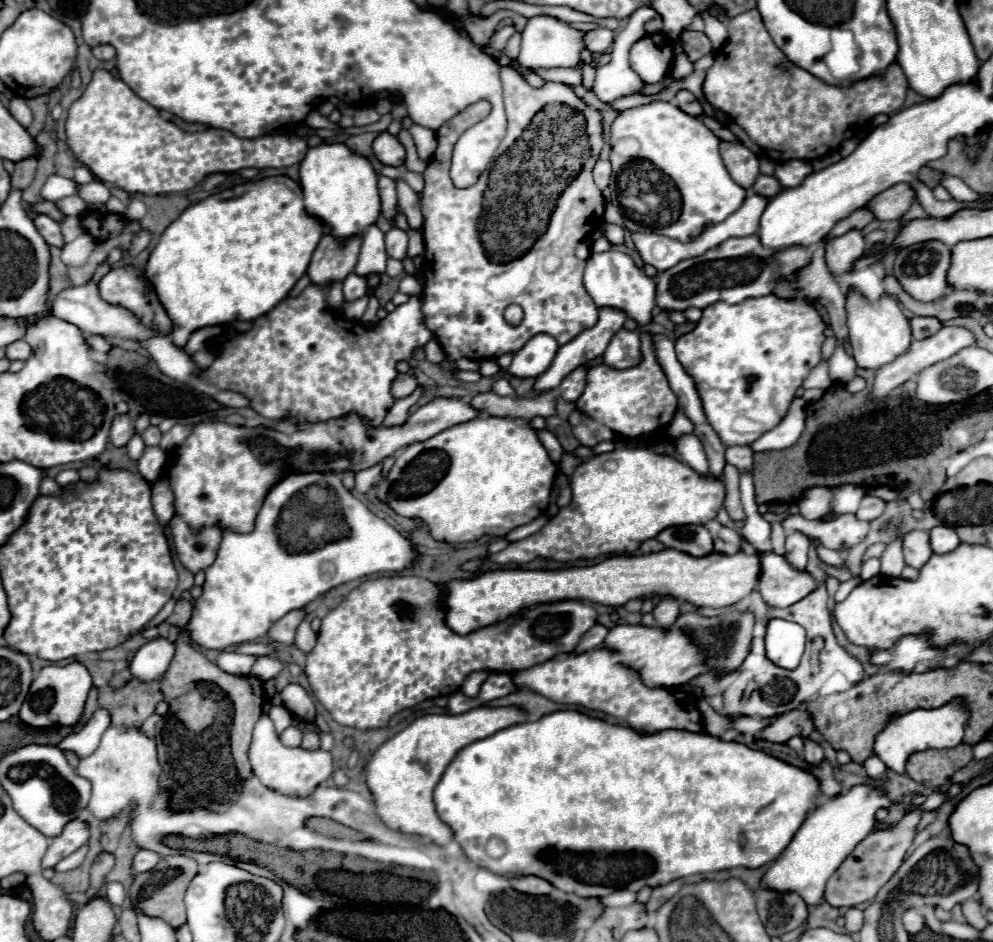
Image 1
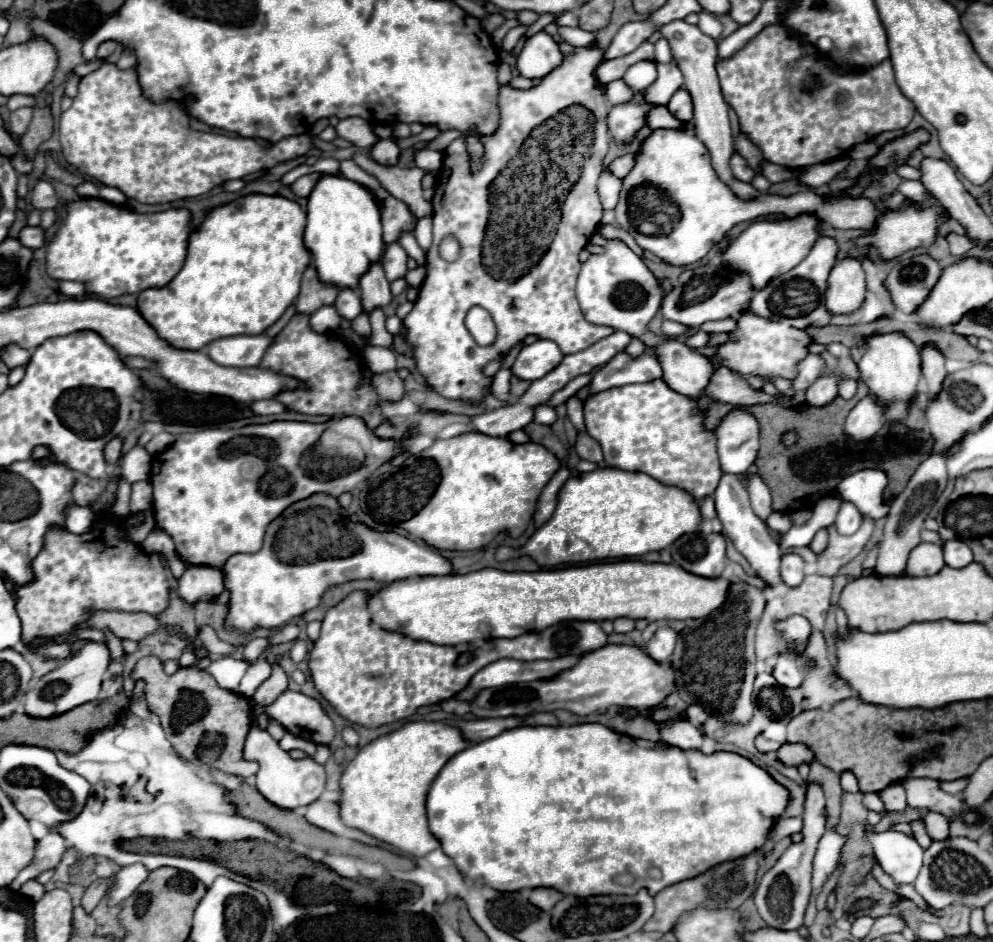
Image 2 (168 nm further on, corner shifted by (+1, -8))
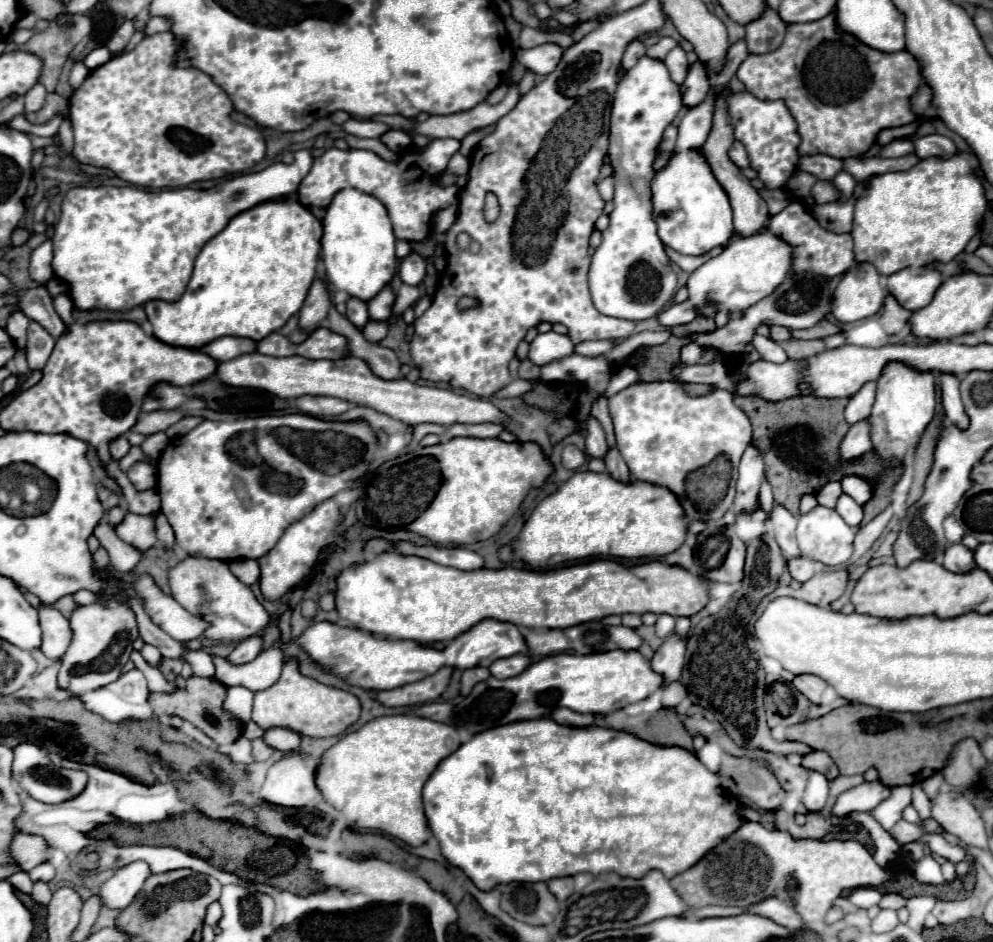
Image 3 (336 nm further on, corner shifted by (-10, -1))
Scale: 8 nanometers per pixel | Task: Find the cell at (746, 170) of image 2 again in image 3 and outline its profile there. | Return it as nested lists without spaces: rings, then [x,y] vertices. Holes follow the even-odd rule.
[[[734,141],[732,147],[728,149],[728,157],[732,163],[736,163],[738,167],[748,167],[748,155],[744,145],[740,145],[740,141]]]

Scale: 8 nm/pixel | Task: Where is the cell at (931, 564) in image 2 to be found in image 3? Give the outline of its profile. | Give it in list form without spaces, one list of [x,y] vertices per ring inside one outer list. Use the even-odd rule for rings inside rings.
[[[950,545],[944,553],[944,567],[952,573],[968,573],[976,569],[974,553],[964,545]]]

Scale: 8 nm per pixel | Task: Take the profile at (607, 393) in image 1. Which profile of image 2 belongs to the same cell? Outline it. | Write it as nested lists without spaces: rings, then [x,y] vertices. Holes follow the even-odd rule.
[[[663,380],[591,394],[585,400],[585,428],[601,444],[607,466],[647,472],[663,484],[675,484],[691,492],[697,500],[713,494],[721,478],[715,432],[703,426],[697,402],[675,394]]]

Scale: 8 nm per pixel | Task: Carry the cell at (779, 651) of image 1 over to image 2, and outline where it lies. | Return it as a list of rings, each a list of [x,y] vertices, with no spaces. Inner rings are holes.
[[[779,654],[779,660],[773,668],[773,676],[781,686],[787,686],[787,688],[799,686],[803,682],[801,666],[799,666],[797,658],[793,658],[791,654]]]

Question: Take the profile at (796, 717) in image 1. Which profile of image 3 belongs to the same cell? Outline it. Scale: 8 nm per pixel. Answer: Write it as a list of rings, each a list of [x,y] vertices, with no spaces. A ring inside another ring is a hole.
[[[814,751],[814,753],[810,753],[808,757],[802,759],[802,765],[804,765],[806,769],[812,769],[812,771],[822,773],[828,781],[834,781],[834,779],[838,777],[838,769],[836,769],[832,757],[828,757],[828,753],[824,753],[824,751]]]

